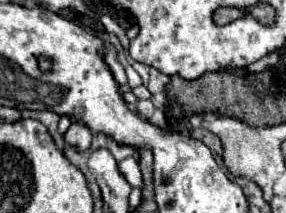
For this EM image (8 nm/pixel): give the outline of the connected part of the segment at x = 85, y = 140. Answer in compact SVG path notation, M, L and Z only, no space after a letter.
M72 120L68 132L64 134L64 140L66 140L66 144L76 146L80 152L84 152L84 150L90 148L92 132L90 132L90 128L88 128L84 122L80 122L80 120Z

